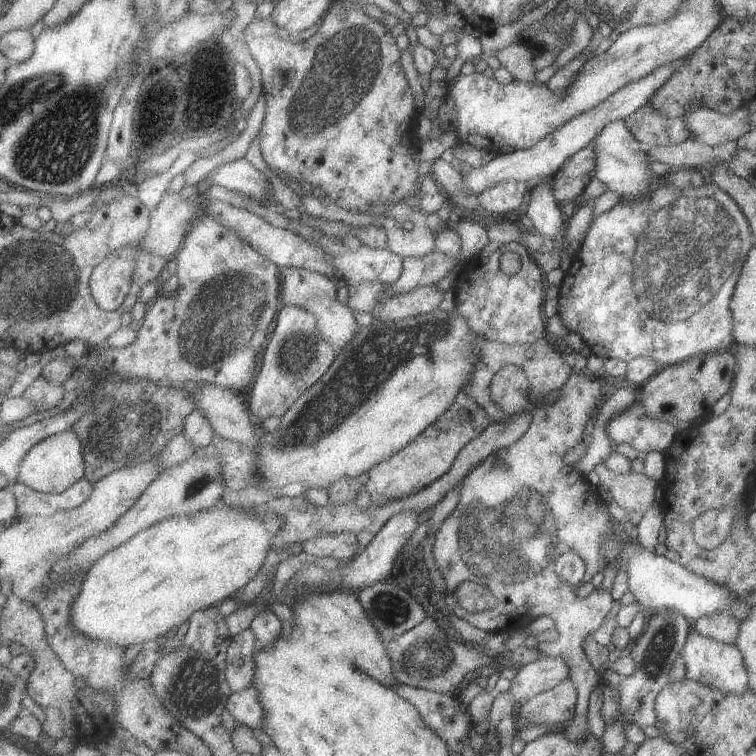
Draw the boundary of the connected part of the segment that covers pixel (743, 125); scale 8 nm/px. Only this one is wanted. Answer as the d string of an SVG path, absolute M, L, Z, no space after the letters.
M742 107L730 114L720 114L707 108L695 108L686 114L686 126L690 130L688 140L715 147L736 141L753 128L747 108Z

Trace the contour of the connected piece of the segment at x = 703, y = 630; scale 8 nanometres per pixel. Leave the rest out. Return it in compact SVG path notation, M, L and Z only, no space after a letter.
M726 610L724 612L718 612L718 614L708 614L708 616L702 616L693 623L693 628L698 630L700 634L716 639L718 642L724 642L724 644L736 644L736 638L738 638L738 624L739 621L730 616Z

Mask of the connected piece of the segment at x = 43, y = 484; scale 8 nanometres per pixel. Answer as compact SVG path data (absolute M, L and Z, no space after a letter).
M72 429L44 439L38 446L34 446L22 462L20 482L28 484L30 488L49 495L62 494L72 488L74 484L86 477L88 465L84 454L84 442Z

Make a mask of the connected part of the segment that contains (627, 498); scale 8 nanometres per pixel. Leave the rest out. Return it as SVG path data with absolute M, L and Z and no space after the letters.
M604 463L597 464L593 470L598 473L599 482L610 491L613 500L624 510L640 510L645 513L656 504L658 484L654 482L654 478L650 480L644 473L614 474Z

